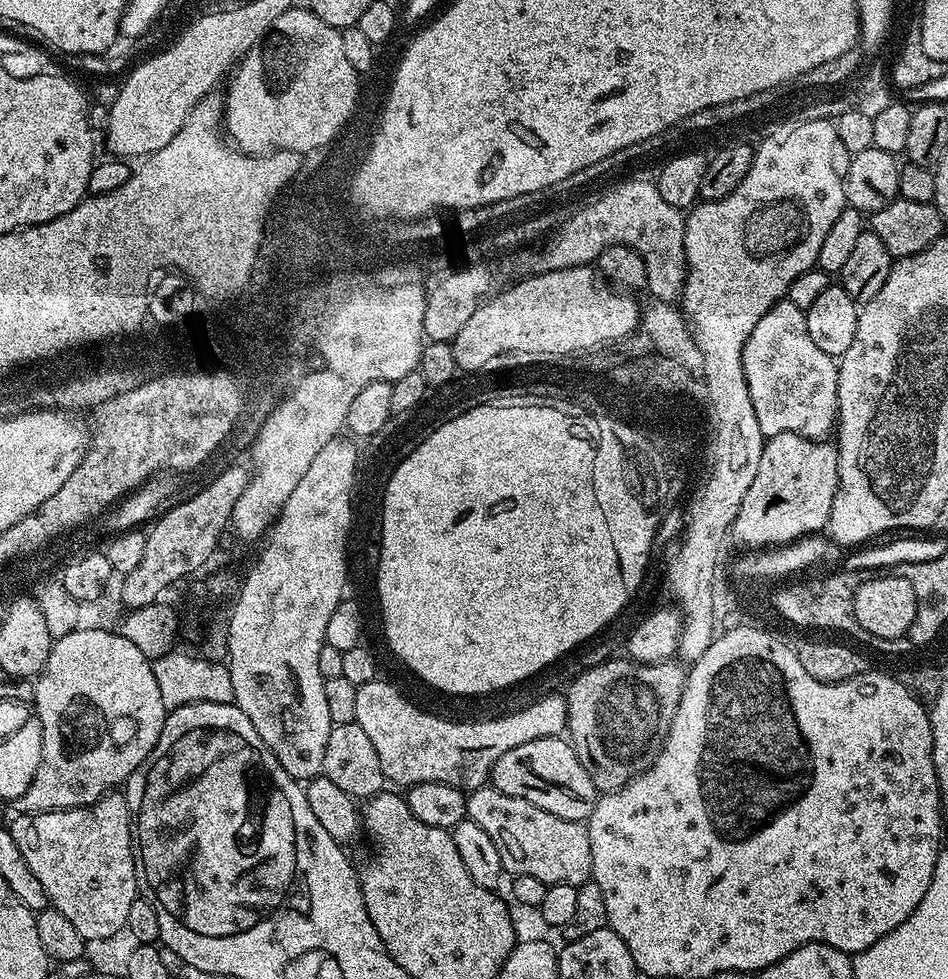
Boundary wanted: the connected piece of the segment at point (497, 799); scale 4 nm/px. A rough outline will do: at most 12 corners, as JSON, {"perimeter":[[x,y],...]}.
{"perimeter":[[491,786],[467,793],[505,873],[592,880],[587,823]]}

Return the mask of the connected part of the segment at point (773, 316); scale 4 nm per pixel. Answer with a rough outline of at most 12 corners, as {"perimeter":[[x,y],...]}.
{"perimeter":[[787,298],[744,347],[765,438],[823,440],[838,364]]}

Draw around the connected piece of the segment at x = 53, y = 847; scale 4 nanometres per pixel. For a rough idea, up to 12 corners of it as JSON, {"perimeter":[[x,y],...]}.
{"perimeter":[[113,790],[20,814],[22,858],[86,942],[138,899],[132,817]]}

